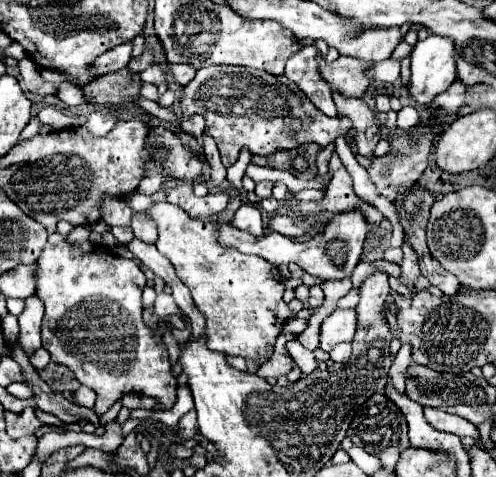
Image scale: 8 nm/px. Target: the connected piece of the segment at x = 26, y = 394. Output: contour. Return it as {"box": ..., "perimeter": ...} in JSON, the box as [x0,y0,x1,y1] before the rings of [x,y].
{"box":[7,382,33,399],"perimeter":[[[15,382],[7,386],[7,391],[20,399],[28,399],[33,396],[33,391],[27,383]]]}

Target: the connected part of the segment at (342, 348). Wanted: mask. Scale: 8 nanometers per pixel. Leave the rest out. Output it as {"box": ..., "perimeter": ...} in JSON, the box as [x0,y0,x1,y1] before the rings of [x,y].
{"box":[330,344,352,362],"perimeter":[[[338,344],[338,346],[332,348],[330,358],[332,358],[332,362],[344,362],[344,360],[350,358],[350,354],[352,354],[350,344]]]}

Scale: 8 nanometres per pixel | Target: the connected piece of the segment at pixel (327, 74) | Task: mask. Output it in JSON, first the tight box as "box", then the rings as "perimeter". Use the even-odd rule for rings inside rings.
{"box":[320,56,372,98],"perimeter":[[[340,56],[334,62],[320,62],[320,74],[330,84],[330,88],[336,88],[338,92],[354,98],[362,98],[368,88],[372,86],[372,80],[366,76],[366,70],[372,66],[372,62],[352,58],[352,56]]]}

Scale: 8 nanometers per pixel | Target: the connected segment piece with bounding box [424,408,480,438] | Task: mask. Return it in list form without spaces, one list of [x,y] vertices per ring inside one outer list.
[[[424,408],[424,416],[430,422],[430,426],[434,426],[440,432],[450,432],[456,436],[480,436],[480,432],[474,428],[474,424],[468,424],[468,420],[456,416],[456,414],[448,414],[448,412],[440,412],[438,408]]]

